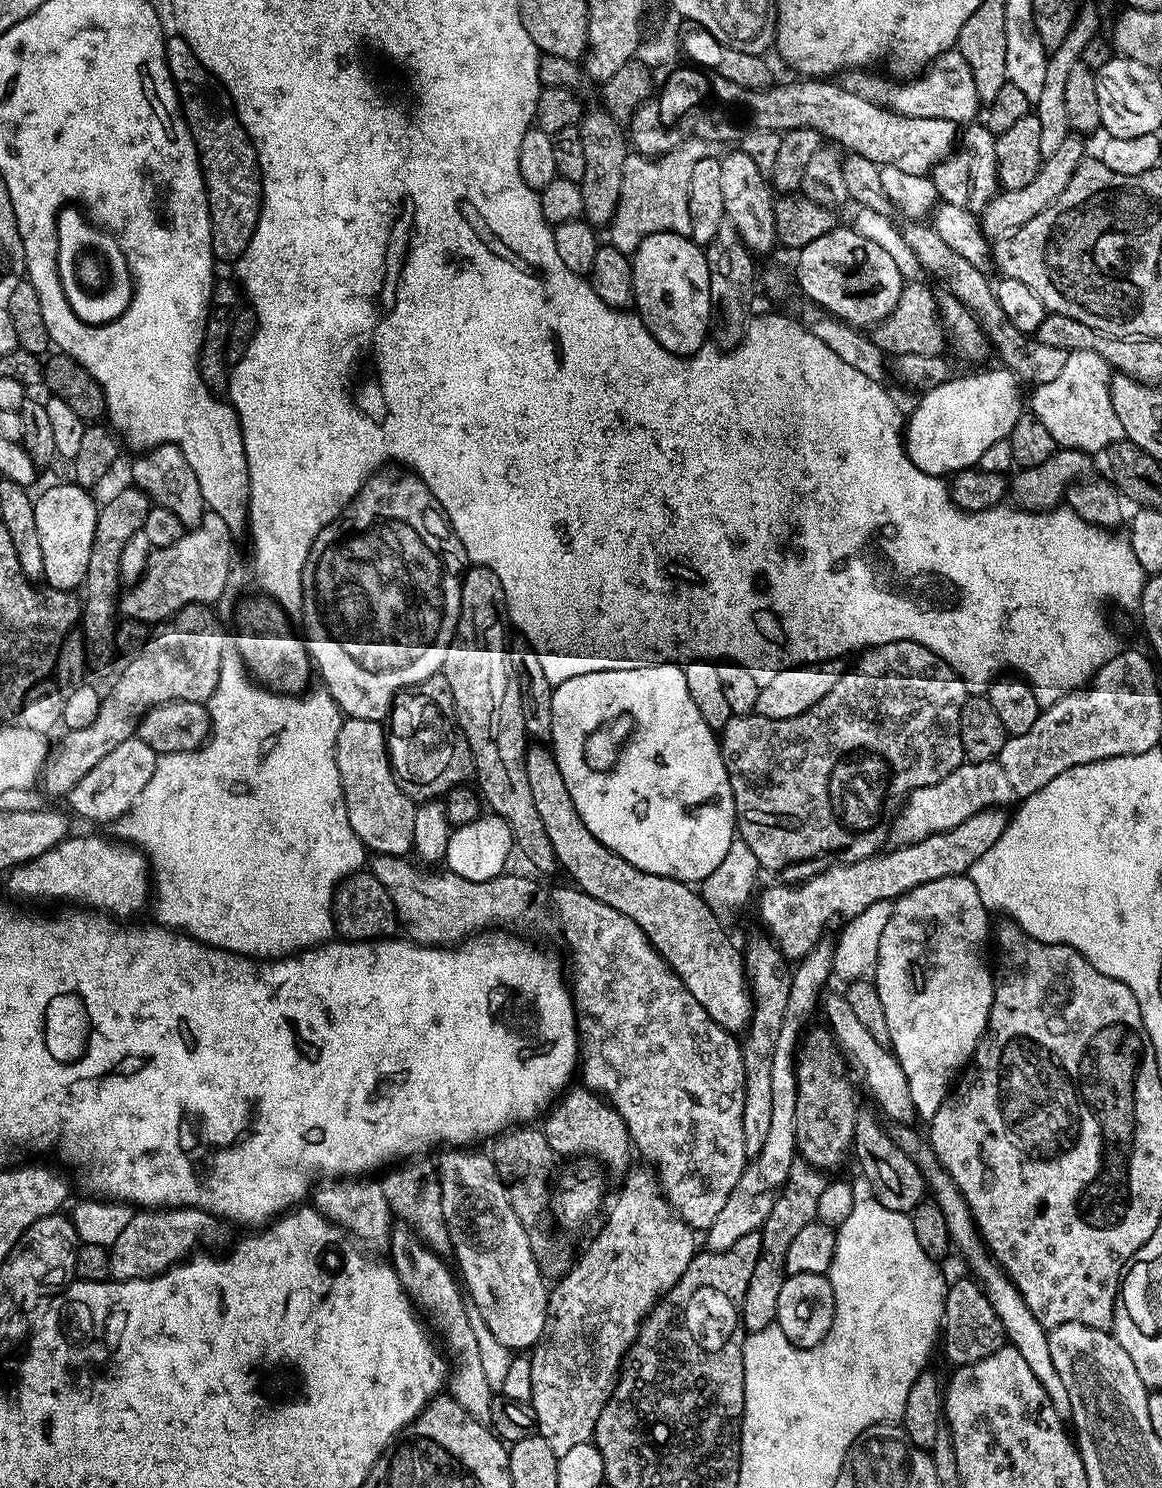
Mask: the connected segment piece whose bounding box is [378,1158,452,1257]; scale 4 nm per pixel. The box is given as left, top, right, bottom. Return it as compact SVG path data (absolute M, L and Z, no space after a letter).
M409 1158L395 1166L389 1167L384 1177L379 1177L382 1194L386 1194L388 1205L392 1207L393 1215L409 1228L420 1235L420 1240L430 1249L442 1257L452 1252L450 1234L446 1226L446 1218L442 1214L442 1186L437 1165L428 1158Z

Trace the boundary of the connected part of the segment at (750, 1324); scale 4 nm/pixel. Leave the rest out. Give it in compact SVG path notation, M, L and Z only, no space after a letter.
M805 1162L792 1165L790 1174L786 1178L774 1202L774 1210L766 1218L764 1227L759 1234L762 1238L762 1254L758 1254L758 1263L754 1265L754 1274L750 1274L750 1286L746 1286L746 1294L740 1303L740 1324L748 1332L766 1330L766 1326L776 1323L778 1314L778 1294L782 1294L782 1286L786 1279L786 1250L790 1242L798 1235L802 1226L816 1220L816 1199L822 1194L826 1183L826 1176L821 1169Z

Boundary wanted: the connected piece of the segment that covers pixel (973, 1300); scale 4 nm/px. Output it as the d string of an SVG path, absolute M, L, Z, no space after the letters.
M975 1279L956 1280L947 1285L944 1294L944 1322L942 1325L942 1348L952 1366L973 1364L998 1349L1005 1347L1004 1327L990 1306L988 1293Z

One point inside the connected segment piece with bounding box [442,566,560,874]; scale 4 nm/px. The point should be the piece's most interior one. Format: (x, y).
(489, 712)

